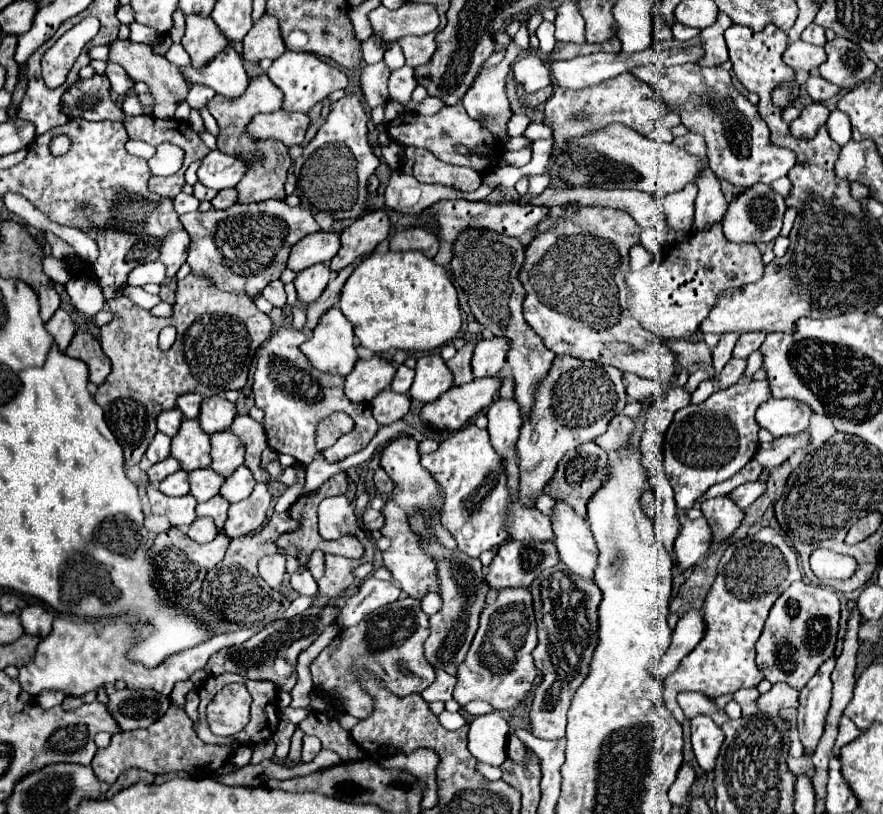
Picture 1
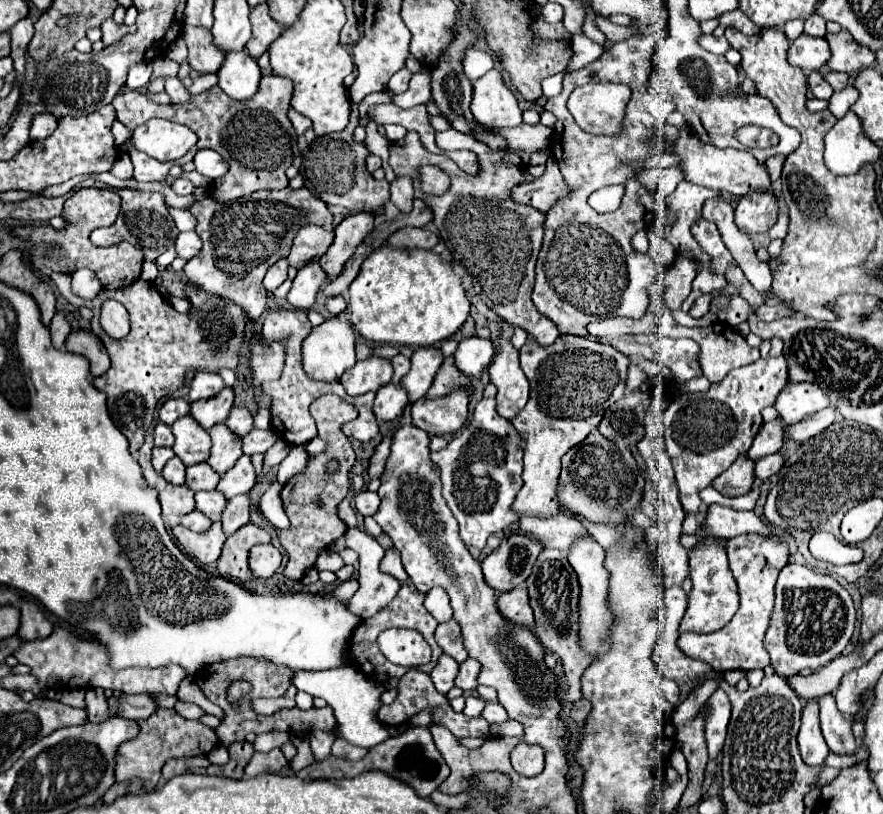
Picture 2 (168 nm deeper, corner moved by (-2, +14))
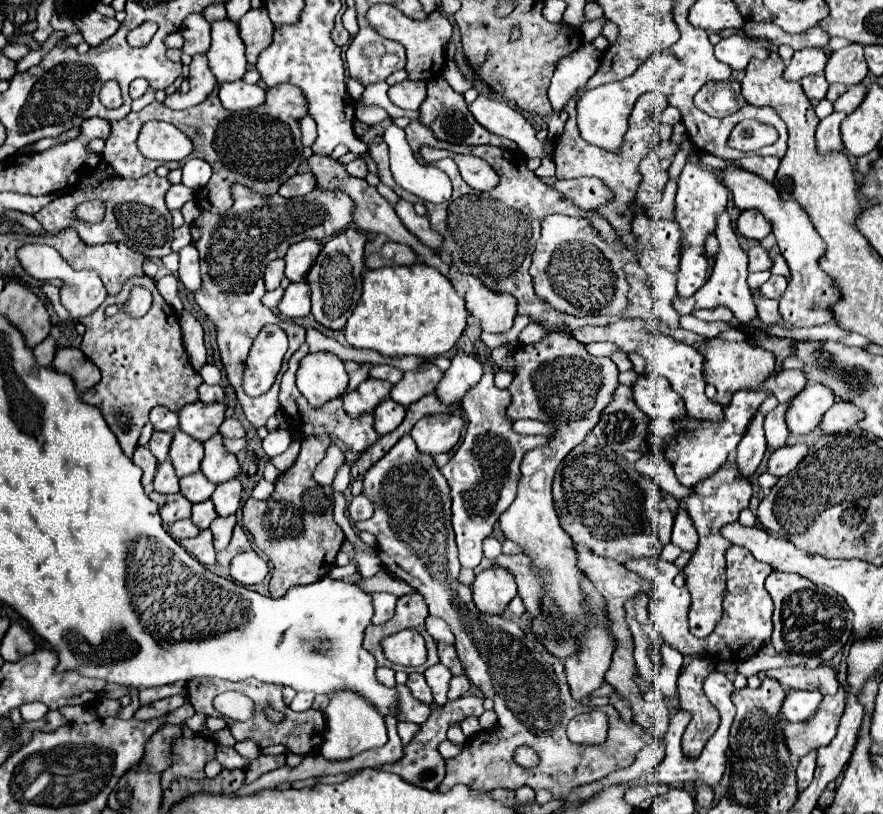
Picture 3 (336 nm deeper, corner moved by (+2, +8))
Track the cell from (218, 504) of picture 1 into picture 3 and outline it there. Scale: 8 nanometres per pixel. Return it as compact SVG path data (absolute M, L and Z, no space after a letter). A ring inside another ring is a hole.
M211 500L193 504L193 516L191 516L191 522L193 522L199 530L209 528L209 524L211 524L215 518L217 518L217 512L215 512Z

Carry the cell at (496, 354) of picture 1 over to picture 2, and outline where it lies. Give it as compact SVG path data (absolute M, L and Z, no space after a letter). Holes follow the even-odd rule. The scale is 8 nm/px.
M491 338L461 340L455 352L457 368L469 376L481 374L481 370L487 368L493 362L493 358L495 358L495 344Z

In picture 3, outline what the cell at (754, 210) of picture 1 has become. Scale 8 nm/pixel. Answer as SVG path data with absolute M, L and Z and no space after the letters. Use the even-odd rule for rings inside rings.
M743 210L737 220L737 230L751 240L763 240L771 234L769 220L759 210Z

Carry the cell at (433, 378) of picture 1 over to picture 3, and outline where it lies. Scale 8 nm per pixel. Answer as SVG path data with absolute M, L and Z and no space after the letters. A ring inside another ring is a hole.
M425 364L419 370L405 372L403 378L393 386L391 390L391 400L397 400L401 406L409 406L423 398L425 394L431 394L435 386L439 384L443 372L435 364Z

